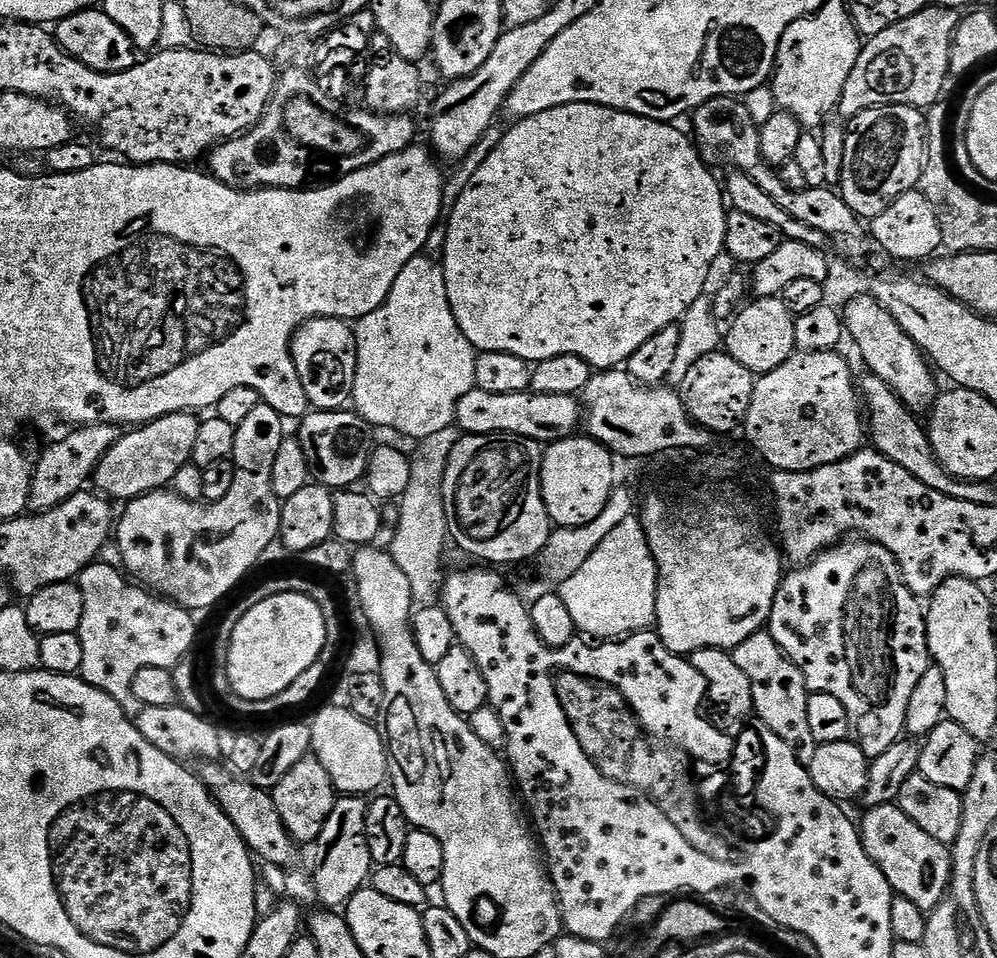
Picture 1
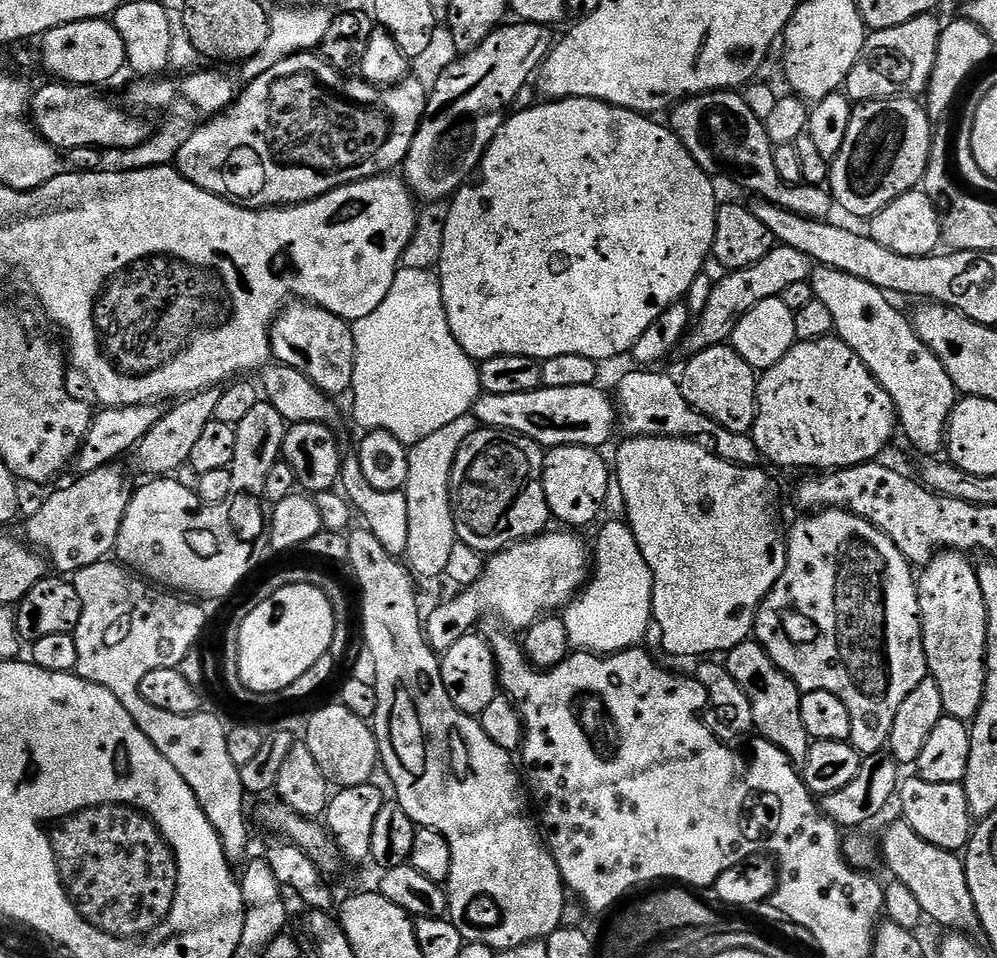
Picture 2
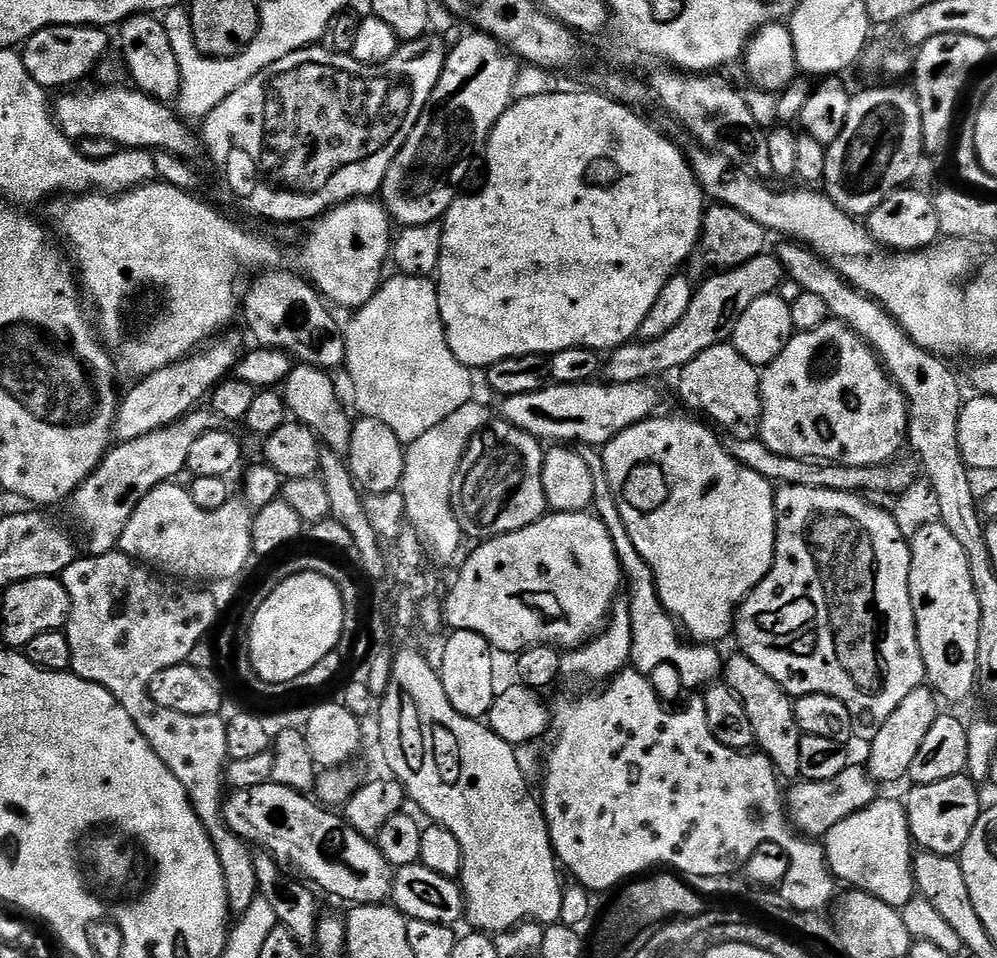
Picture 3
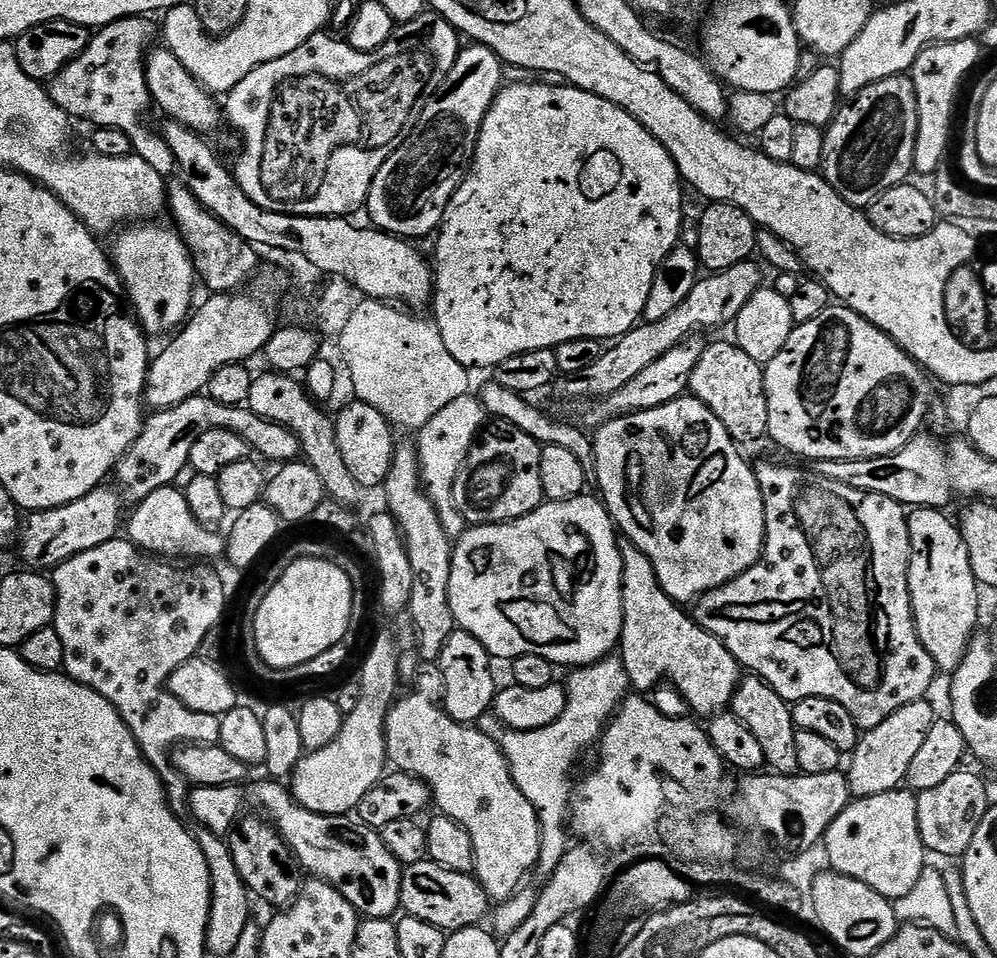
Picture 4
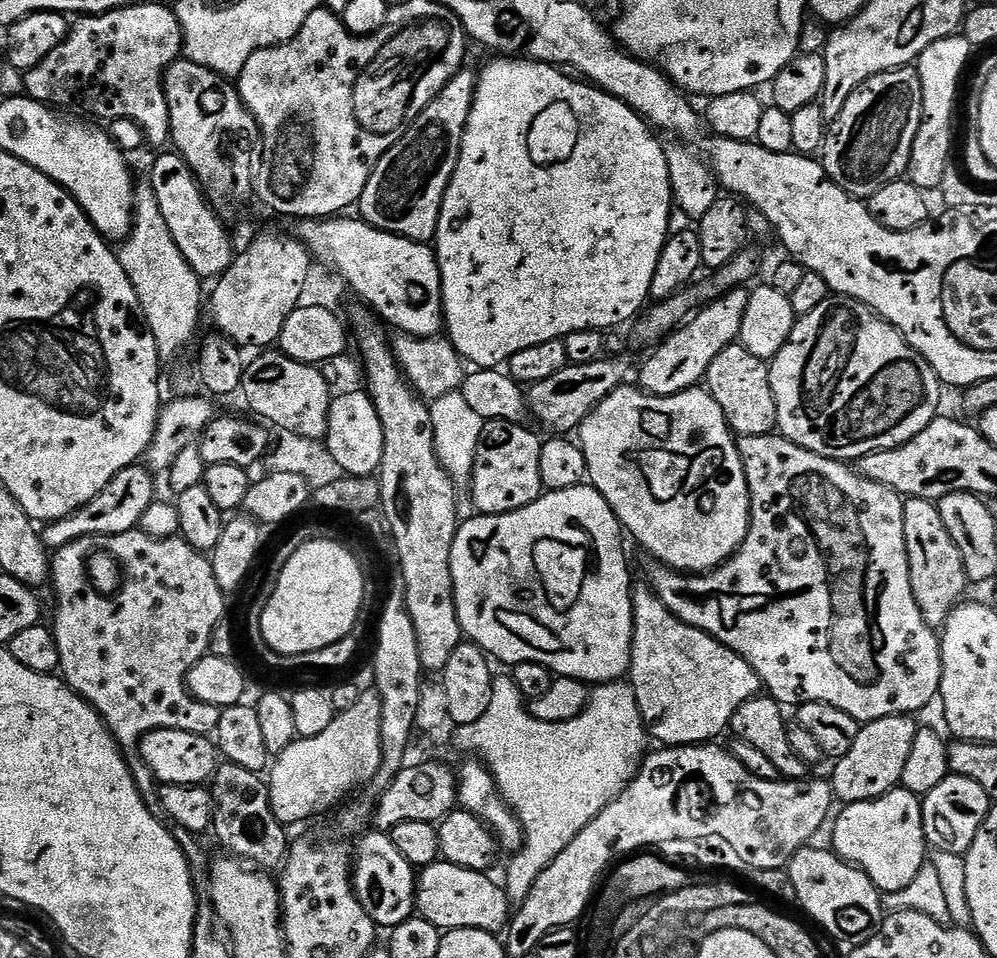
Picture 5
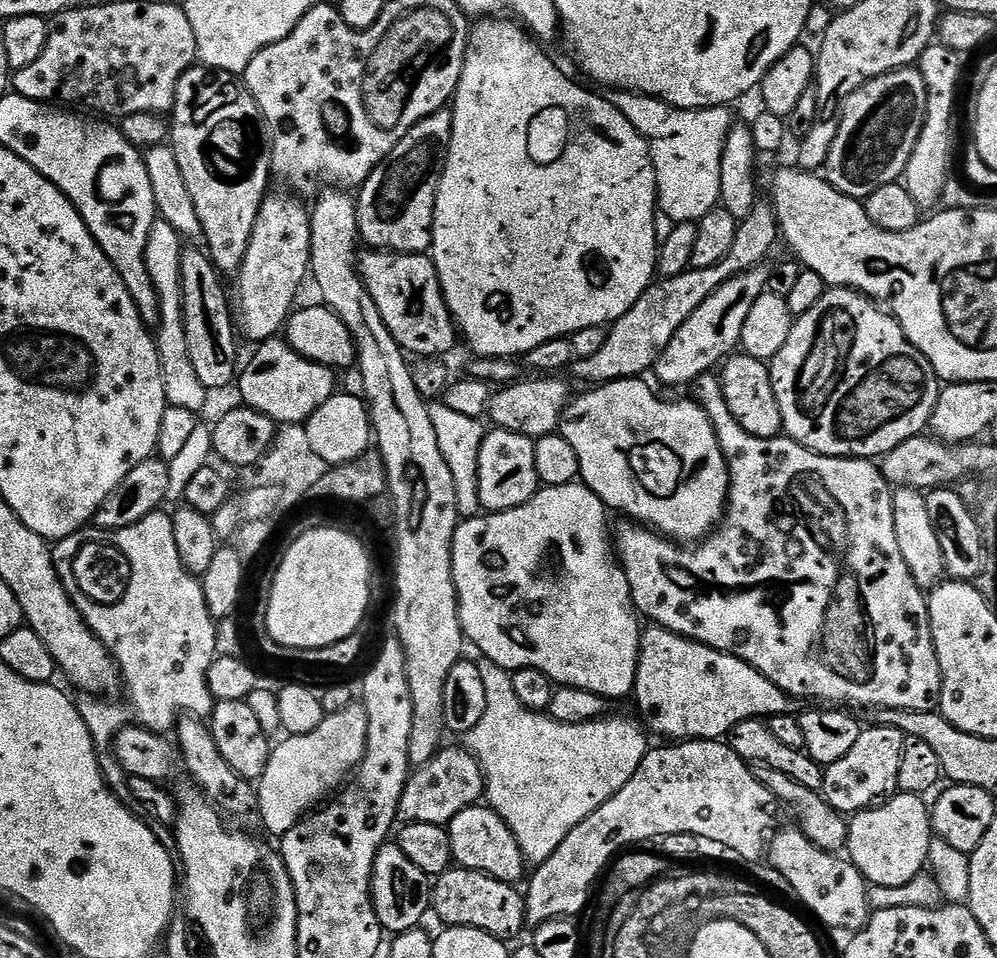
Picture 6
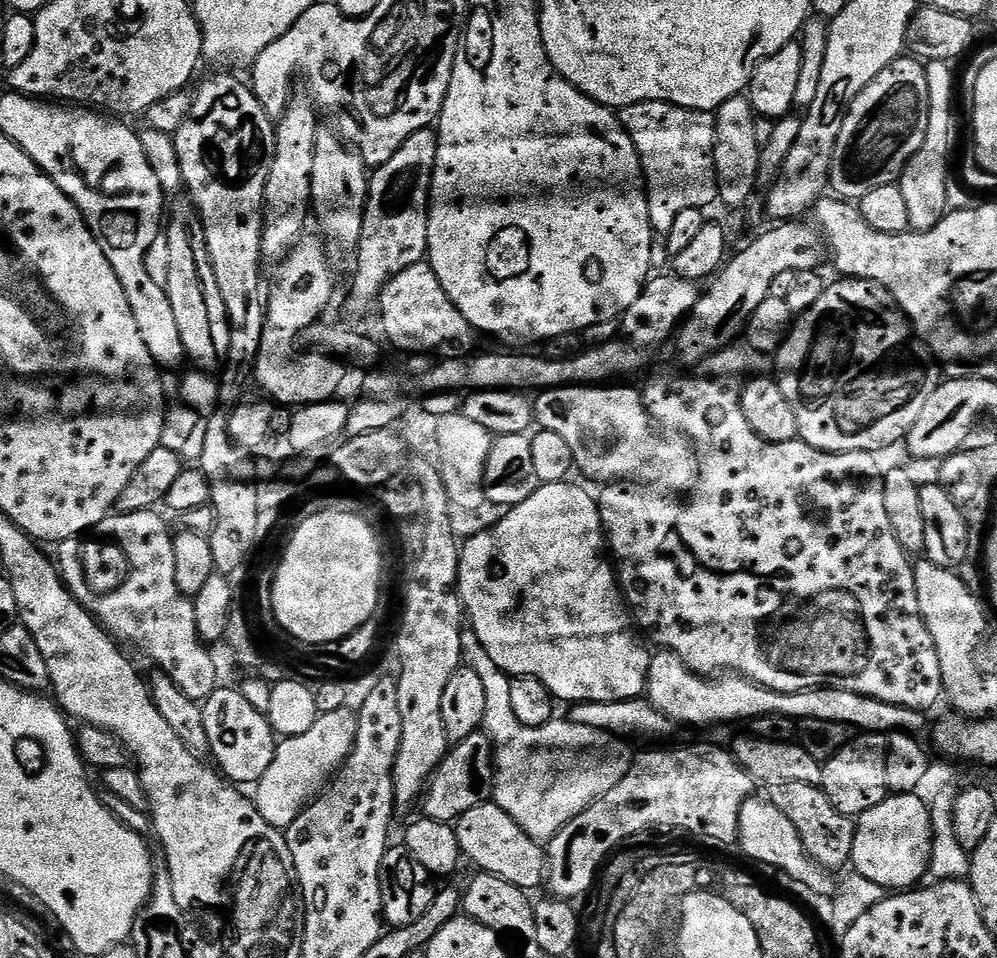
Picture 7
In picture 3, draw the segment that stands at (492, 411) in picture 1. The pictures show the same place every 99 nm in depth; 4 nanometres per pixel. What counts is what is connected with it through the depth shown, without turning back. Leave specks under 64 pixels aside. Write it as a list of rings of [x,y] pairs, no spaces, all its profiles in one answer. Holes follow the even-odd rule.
[[[639,380],[629,384],[611,382],[586,384],[549,383],[542,390],[509,396],[503,401],[503,419],[515,428],[522,428],[541,442],[571,442],[573,445],[603,446],[630,426],[649,419],[660,404],[655,383]]]

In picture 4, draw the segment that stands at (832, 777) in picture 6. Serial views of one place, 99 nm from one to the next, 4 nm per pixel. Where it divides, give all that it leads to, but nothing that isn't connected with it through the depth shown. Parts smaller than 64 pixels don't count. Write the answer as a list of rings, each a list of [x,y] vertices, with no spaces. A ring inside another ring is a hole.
[[[927,699],[915,700],[912,704],[902,706],[882,726],[867,729],[856,743],[856,749],[850,754],[852,760],[846,764],[848,791],[853,797],[877,796],[887,792],[895,792],[907,781],[910,762],[914,762],[922,742],[926,742],[926,734],[930,734],[930,726],[938,719],[938,712],[928,705]]]

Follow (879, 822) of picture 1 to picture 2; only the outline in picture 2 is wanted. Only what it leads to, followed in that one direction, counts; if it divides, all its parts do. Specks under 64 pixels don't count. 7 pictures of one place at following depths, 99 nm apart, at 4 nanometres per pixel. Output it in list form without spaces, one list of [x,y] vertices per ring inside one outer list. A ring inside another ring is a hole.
[[[896,818],[884,832],[882,860],[888,863],[889,870],[896,875],[893,877],[902,886],[906,886],[914,898],[918,898],[918,906],[922,906],[927,919],[938,922],[944,930],[959,930],[964,934],[981,931],[974,898],[966,882],[964,862],[957,853],[942,850],[926,842],[926,838],[918,838],[918,834],[914,834],[914,830],[903,818]]]

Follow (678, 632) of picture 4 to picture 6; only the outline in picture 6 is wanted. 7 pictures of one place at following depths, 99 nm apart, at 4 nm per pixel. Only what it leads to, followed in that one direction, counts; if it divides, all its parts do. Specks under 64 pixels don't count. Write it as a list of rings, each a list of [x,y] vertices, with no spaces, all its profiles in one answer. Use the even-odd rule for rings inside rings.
[[[659,626],[645,627],[640,633],[635,700],[643,727],[649,733],[669,736],[672,742],[720,740],[738,722],[787,716],[799,713],[802,708],[797,697],[774,686],[766,674],[742,658],[719,652],[697,640],[687,640]]]

